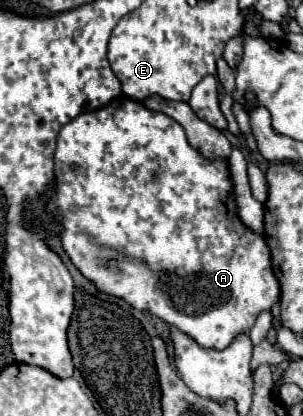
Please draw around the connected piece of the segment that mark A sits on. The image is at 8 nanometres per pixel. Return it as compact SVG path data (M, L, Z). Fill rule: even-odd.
M126 95L116 97L112 103L108 103L102 109L78 115L70 123L66 123L58 133L58 143L54 151L54 163L56 163L56 197L50 201L48 211L54 211L54 207L60 213L60 223L64 227L62 231L62 247L70 255L72 263L80 269L80 273L90 279L100 291L124 299L128 305L136 309L146 309L160 319L164 319L168 325L174 325L176 329L184 331L186 335L192 335L200 347L212 347L216 351L222 351L236 339L236 335L248 333L254 325L260 311L266 311L274 305L274 301L280 297L280 283L272 273L270 263L270 249L264 241L264 237L256 235L252 229L248 229L240 219L236 211L234 191L230 183L228 165L224 161L208 161L204 159L194 147L188 145L184 129L170 119L164 113L150 111L142 103L132 101Z

